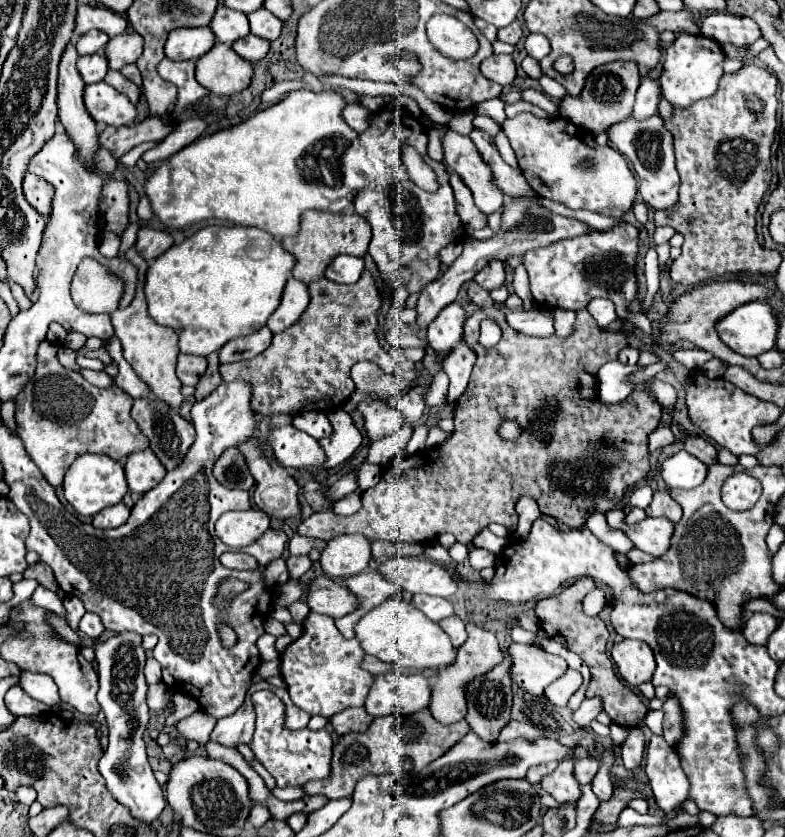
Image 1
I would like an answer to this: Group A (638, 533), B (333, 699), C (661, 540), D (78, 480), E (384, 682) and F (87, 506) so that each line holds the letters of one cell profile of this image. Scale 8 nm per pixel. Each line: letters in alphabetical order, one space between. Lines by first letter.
A C
B
D F
E

